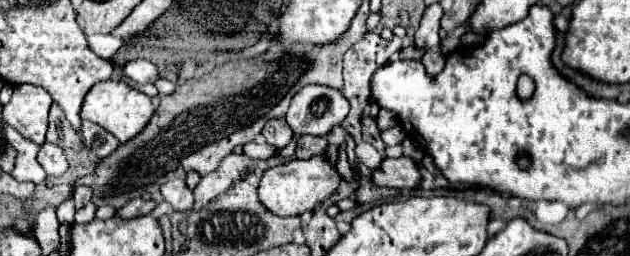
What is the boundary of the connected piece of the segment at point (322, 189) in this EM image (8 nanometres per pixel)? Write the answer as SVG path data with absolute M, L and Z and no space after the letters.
M312 157L306 161L294 159L284 165L276 165L268 169L262 175L260 187L258 187L258 197L260 203L276 217L296 217L302 215L304 211L314 211L324 199L328 199L340 183L340 175L326 161L326 157Z

